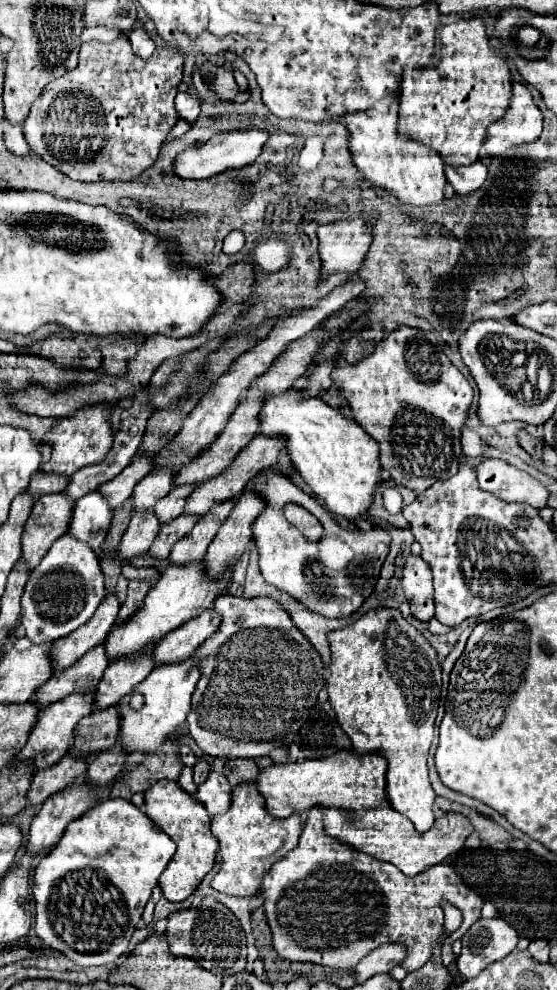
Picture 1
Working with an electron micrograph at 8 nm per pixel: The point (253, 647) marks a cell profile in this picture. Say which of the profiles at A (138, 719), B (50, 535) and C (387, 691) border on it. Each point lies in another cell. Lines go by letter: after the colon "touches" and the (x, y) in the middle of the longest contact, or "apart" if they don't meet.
A: touches (195, 686)
B: apart
C: touches (326, 676)

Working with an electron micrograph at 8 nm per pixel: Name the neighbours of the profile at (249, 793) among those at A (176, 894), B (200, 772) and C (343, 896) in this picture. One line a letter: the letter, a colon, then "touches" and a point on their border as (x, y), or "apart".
A: touches (216, 839)
B: apart
C: touches (283, 857)

